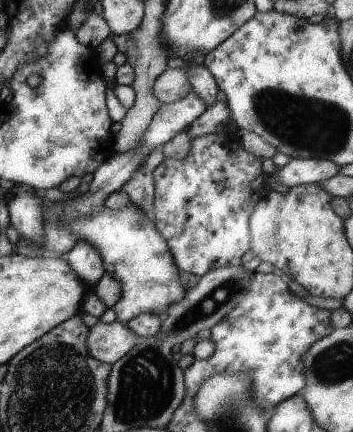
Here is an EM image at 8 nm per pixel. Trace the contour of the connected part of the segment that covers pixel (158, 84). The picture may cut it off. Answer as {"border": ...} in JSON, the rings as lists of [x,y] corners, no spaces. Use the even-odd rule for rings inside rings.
{"border":[[[166,68],[157,79],[153,81],[153,97],[161,104],[169,104],[187,95],[187,91],[192,89],[187,81],[187,75],[183,69]]]}

